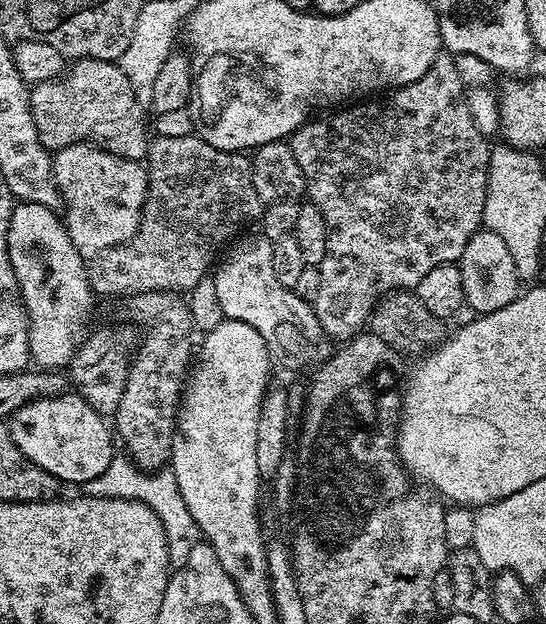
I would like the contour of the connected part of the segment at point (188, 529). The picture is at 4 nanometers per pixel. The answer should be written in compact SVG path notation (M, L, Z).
M116 457L111 460L109 469L105 469L105 473L101 473L101 477L97 477L85 485L85 491L88 496L96 499L132 499L149 505L149 509L153 509L153 513L157 513L157 517L165 529L165 541L172 568L180 567L185 561L185 557L189 557L193 545L201 542L199 527L193 521L193 513L189 513L189 509L181 497L181 489L177 489L177 481L172 477L170 470L142 471L136 463L131 462L130 458Z

